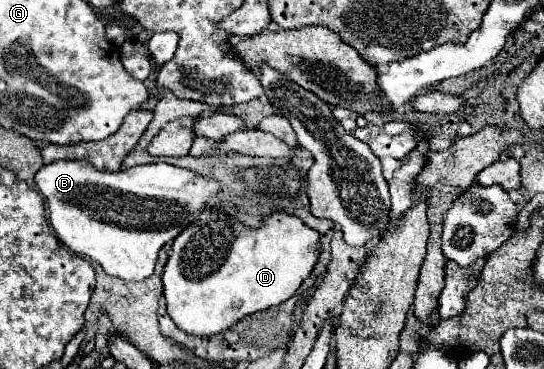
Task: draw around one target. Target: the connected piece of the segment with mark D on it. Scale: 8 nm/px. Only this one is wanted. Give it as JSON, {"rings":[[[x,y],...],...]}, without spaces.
{"rings":[[[272,212],[258,230],[250,230],[236,220],[208,220],[202,224],[200,222],[190,224],[174,240],[162,276],[168,316],[180,330],[188,334],[194,336],[220,334],[248,314],[286,302],[310,276],[312,268],[318,262],[318,254],[320,254],[318,232],[302,224],[300,218],[284,212]]]}

